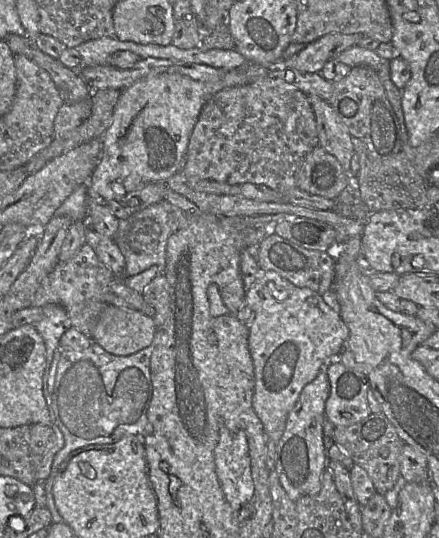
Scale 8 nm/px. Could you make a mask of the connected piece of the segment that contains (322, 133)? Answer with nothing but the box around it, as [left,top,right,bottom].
[308,95,354,174]

